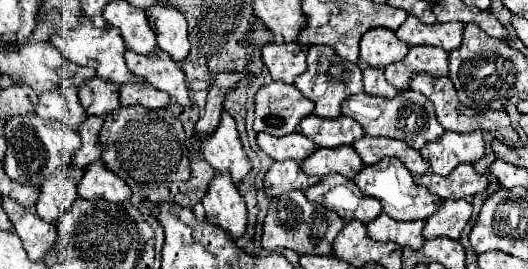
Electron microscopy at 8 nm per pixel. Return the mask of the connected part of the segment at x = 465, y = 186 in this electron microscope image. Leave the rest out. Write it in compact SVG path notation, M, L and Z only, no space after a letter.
M460 164L456 170L450 172L450 176L438 176L434 172L426 172L422 176L414 176L416 184L426 186L432 194L446 198L466 198L474 196L478 192L484 192L488 186L488 178L478 174L470 164Z

